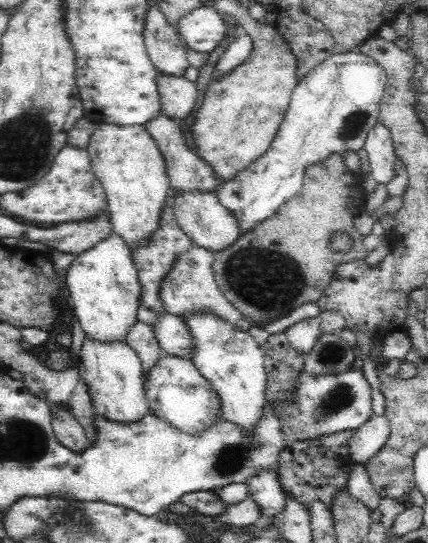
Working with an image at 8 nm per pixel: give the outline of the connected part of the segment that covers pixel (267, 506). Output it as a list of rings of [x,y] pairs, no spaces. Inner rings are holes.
[[[261,472],[259,476],[253,476],[245,483],[251,489],[251,498],[263,507],[263,517],[273,516],[282,509],[284,496],[277,472]]]

